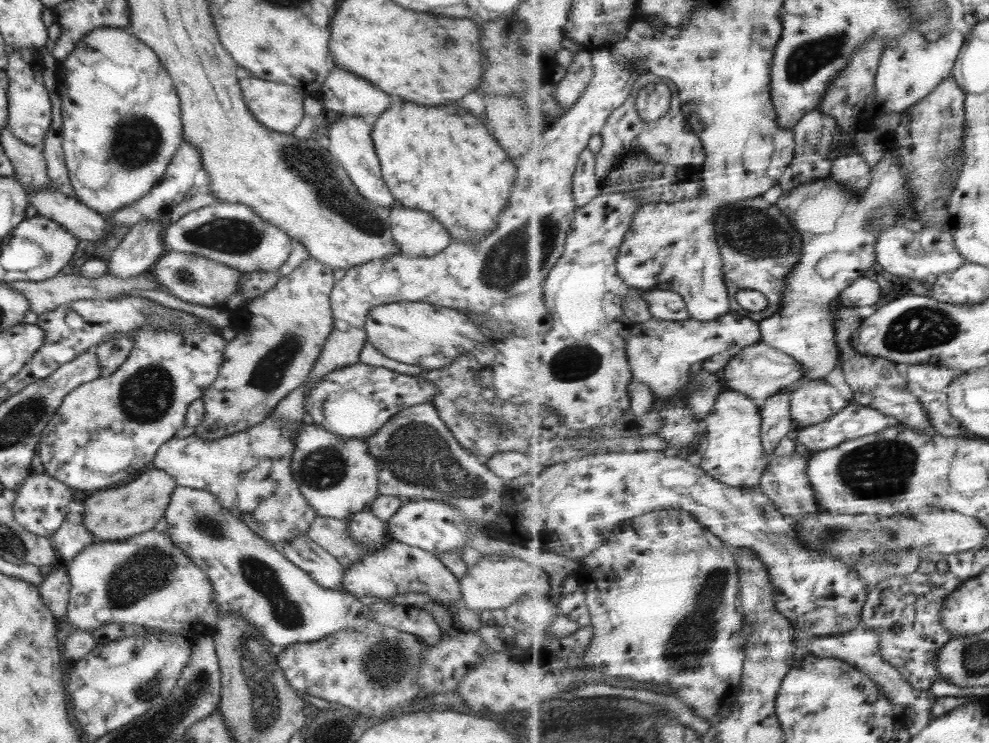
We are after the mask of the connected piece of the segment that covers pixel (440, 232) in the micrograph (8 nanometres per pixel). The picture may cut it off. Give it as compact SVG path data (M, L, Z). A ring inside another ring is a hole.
M394 205L389 218L392 238L404 255L431 257L454 241L442 223L427 212Z

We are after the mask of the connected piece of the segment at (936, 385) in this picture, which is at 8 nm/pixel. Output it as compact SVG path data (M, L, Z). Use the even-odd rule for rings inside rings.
M922 363L910 365L910 380L918 382L928 394L945 393L947 388L956 381L956 369L946 365Z

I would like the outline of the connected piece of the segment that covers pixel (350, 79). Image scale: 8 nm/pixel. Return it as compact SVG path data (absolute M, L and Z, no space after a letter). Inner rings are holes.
M336 66L328 71L326 80L316 86L315 94L320 97L328 117L336 114L378 116L390 106L390 96L380 88Z

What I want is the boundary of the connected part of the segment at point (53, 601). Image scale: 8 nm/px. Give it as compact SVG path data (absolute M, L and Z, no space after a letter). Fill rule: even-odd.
M53 565L45 570L44 580L38 589L40 589L40 599L44 605L58 620L61 620L66 614L70 600L71 582L68 574L58 565Z

